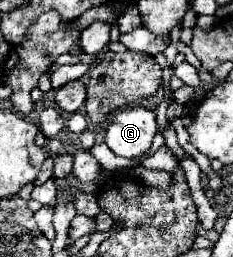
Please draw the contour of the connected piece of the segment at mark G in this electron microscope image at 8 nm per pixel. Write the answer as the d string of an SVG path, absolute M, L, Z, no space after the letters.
M131 105L117 111L105 129L105 143L115 155L137 157L147 153L155 137L155 113L151 109Z

